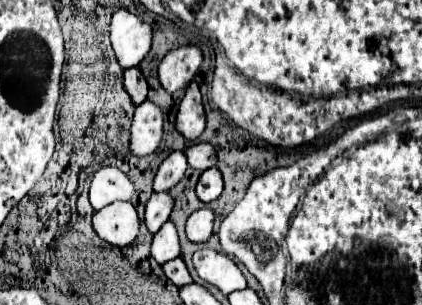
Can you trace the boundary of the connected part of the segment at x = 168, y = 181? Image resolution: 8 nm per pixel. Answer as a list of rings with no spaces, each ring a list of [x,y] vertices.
[[[172,152],[158,168],[154,178],[154,192],[168,192],[172,186],[176,186],[184,172],[188,168],[184,152]]]

